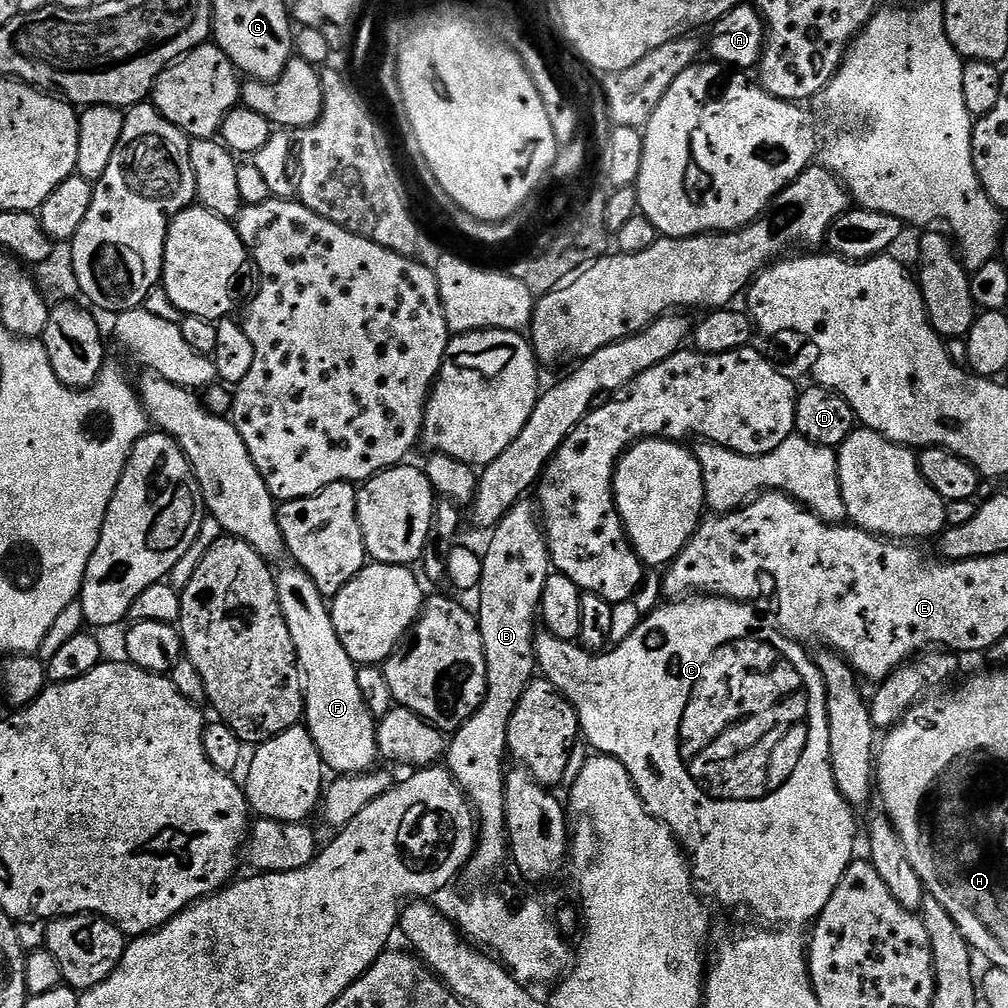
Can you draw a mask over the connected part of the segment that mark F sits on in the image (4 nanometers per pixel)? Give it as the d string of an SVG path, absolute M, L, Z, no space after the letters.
M291 567L276 576L276 589L302 673L303 719L306 721L308 733L314 738L320 751L320 757L324 759L325 765L331 771L333 768L336 774L367 774L377 767L376 760L378 761L380 756L380 747L376 741L377 717L370 714L370 710L362 698L362 690L358 690L356 681L358 666L350 658L350 654L346 654L346 646L342 646L342 642L338 638L338 630L334 630L329 601L321 594L318 586L308 577L303 568Z

